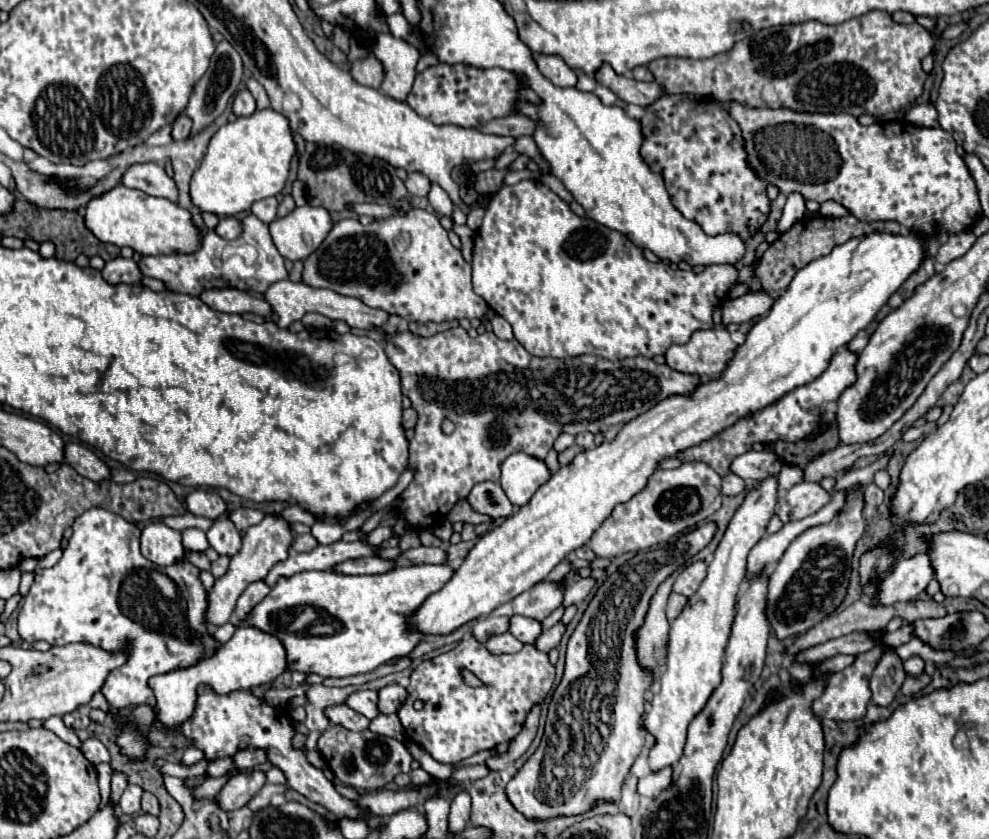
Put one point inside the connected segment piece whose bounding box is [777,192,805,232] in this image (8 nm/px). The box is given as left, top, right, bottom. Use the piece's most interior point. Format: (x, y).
(793, 211)

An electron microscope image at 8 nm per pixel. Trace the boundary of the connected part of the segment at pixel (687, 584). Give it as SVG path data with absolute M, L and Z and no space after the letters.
M697 560L693 564L689 564L675 580L673 584L673 592L679 592L683 596L693 596L697 592L697 588L701 586L701 582L705 580L707 574L707 564L703 560Z

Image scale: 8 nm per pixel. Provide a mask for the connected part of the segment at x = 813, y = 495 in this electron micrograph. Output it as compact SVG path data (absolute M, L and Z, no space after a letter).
M799 482L785 496L781 496L777 516L781 518L781 522L801 520L821 510L825 504L829 504L829 500L831 494L825 488L821 488L821 484Z

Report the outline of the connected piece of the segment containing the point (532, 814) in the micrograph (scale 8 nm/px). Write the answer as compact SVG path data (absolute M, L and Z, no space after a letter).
M703 522L661 550L639 552L599 586L569 638L565 674L551 698L541 746L505 786L507 800L525 818L577 816L599 800L619 800L623 778L647 742L641 718L651 674L637 664L633 632L643 624L657 586L703 550L715 530L713 522Z

